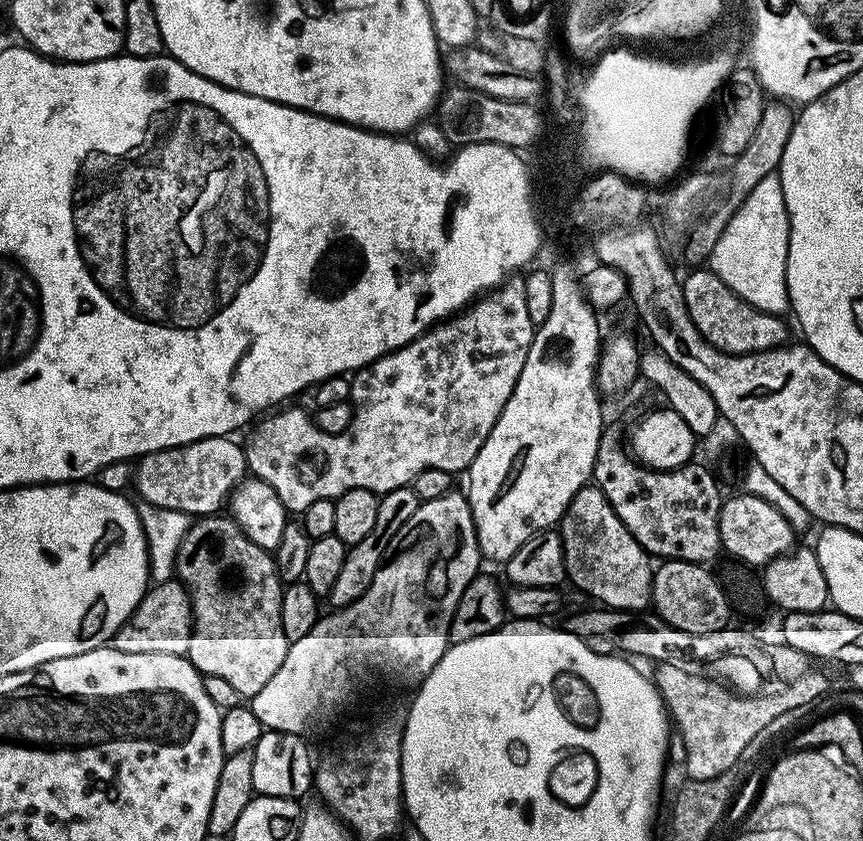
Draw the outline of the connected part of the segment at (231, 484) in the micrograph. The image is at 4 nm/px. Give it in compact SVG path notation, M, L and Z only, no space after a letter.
M207 436L202 438L198 442L190 442L189 444L183 444L177 448L167 448L166 450L158 450L157 452L151 452L145 456L139 457L138 463L134 468L134 488L140 491L140 500L146 504L153 504L155 508L165 508L166 510L178 510L179 512L184 512L190 518L203 518L206 516L211 516L213 514L219 513L220 508L229 503L230 497L233 490L240 484L240 481L245 479L246 473L248 472L248 463L244 461L244 449L239 443L235 444L235 439L229 438L228 436Z

